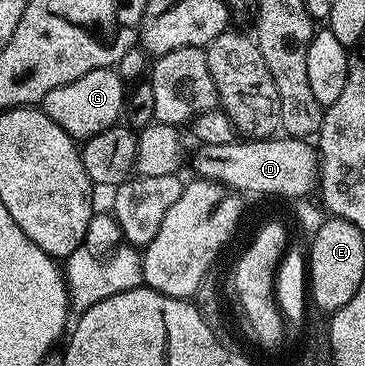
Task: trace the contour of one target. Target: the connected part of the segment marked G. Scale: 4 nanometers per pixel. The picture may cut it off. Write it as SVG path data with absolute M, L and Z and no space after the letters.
M101 68L84 74L84 78L76 78L76 82L68 82L64 86L56 86L56 90L48 90L48 94L40 102L43 112L60 126L75 141L85 142L104 130L115 127L123 119L124 105L128 95L127 85L114 68Z

